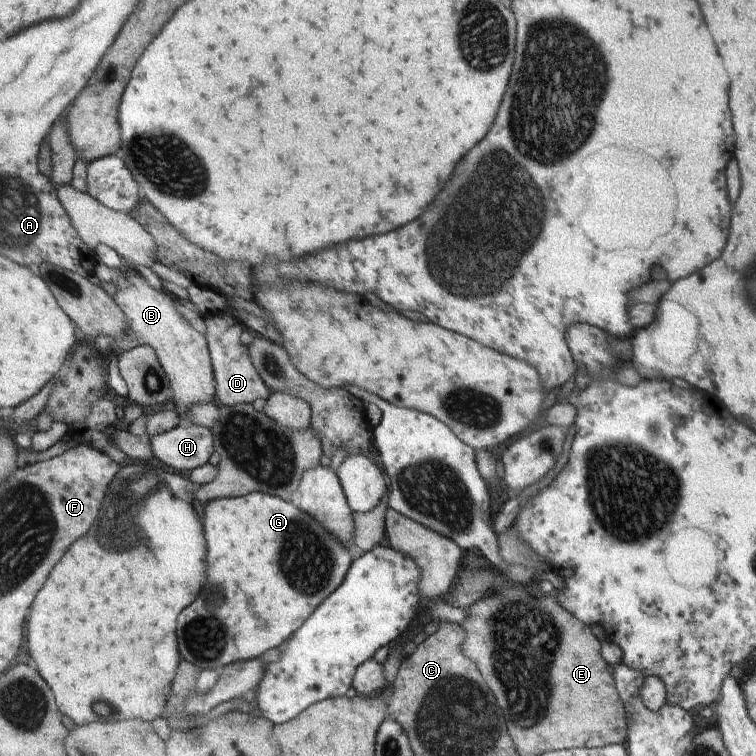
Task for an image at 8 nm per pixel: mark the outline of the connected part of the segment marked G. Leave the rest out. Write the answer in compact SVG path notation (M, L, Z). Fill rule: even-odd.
M251 493L244 497L215 499L204 507L204 512L204 536L209 545L209 562L213 566L209 566L209 582L205 582L205 590L201 592L201 598L193 606L189 606L189 610L185 610L185 614L181 614L181 622L179 622L179 646L181 646L182 658L202 669L221 670L233 663L261 658L267 650L273 650L277 646L283 648L285 642L288 642L308 621L320 604L343 584L352 562L358 554L343 546L338 538L335 538L320 522L317 522L316 518L301 510L299 506L267 493Z

